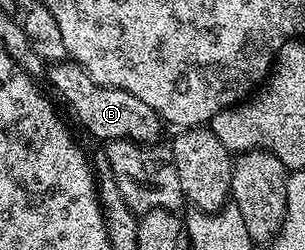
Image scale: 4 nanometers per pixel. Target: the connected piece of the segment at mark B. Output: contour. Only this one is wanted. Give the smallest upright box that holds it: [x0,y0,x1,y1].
[44,61,164,145]

